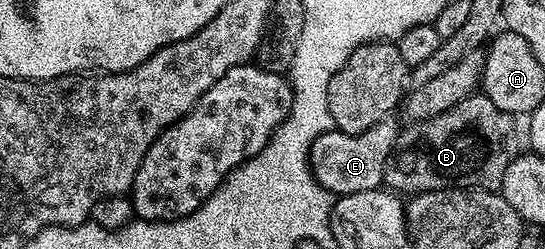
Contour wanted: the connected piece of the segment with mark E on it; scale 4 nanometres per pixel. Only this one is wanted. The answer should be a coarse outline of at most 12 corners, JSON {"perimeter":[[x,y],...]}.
{"perimeter":[[389,117],[319,135],[313,177],[336,197],[377,190],[396,143]]}

